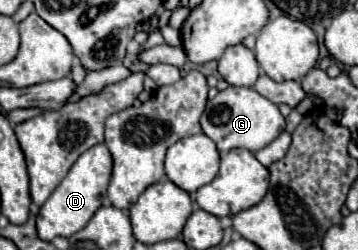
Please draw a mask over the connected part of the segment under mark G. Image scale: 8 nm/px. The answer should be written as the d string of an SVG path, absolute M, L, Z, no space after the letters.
M229 86L227 90L219 92L213 100L207 102L207 108L201 116L201 128L203 134L215 142L221 154L233 148L245 148L249 152L257 152L267 144L271 144L285 130L285 118L281 116L279 108L271 100L263 98L259 92L251 88Z

